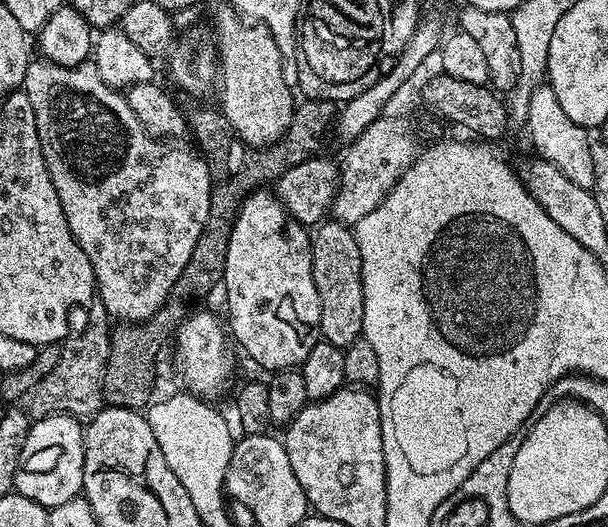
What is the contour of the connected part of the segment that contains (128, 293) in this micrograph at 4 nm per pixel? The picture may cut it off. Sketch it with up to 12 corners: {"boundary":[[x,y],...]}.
{"boundary":[[91,62],[23,90],[100,307],[151,319],[211,210],[204,156]]}

